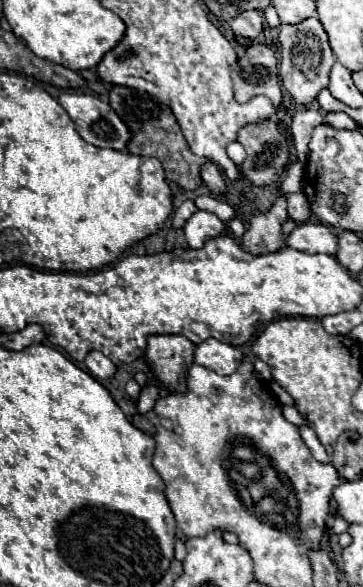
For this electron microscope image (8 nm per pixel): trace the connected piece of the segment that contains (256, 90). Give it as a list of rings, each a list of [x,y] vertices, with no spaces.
[[[252,42],[246,48],[246,54],[232,70],[232,80],[236,102],[248,102],[250,98],[262,94],[268,96],[276,108],[282,104],[276,56],[266,44]]]

